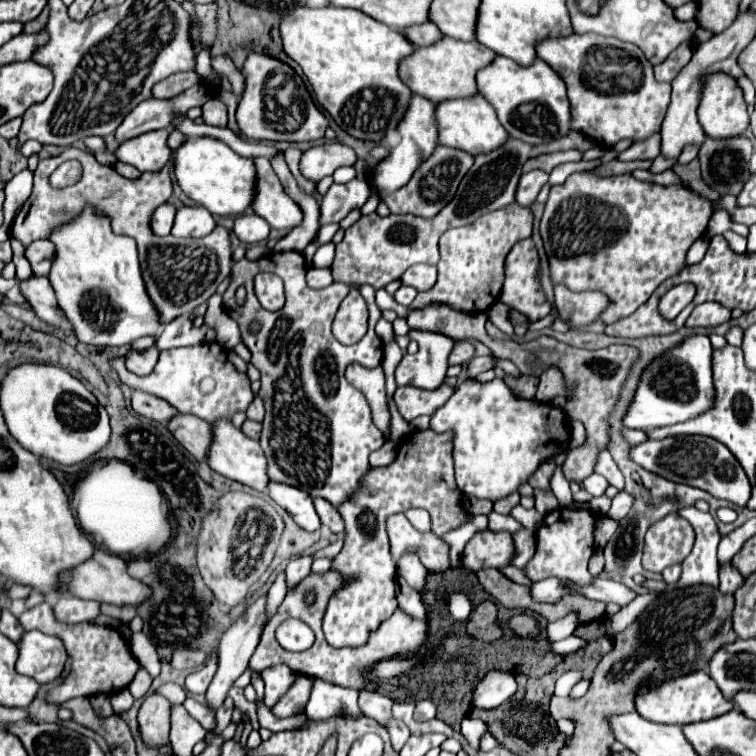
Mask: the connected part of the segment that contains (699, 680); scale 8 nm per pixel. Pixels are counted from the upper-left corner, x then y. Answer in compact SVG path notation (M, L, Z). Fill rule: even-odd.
M692 672L692 676L684 676L680 680L668 680L668 684L660 684L660 688L648 684L648 688L640 692L640 698L636 698L638 714L656 724L686 726L686 724L716 718L720 714L730 712L732 708L734 708L734 702L722 696L720 688L706 672Z

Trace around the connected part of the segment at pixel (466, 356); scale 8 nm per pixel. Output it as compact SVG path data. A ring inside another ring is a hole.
M462 340L462 342L458 342L454 348L452 348L452 354L450 354L450 364L464 364L464 362L468 362L468 360L472 360L472 356L474 356L474 346L468 342L468 340Z

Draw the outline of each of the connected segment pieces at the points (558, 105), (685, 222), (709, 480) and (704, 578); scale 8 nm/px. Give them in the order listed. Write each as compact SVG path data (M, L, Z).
M498 56L498 60L478 72L478 92L494 106L500 124L504 124L516 140L526 144L548 144L572 130L566 84L540 58L532 66L520 66L514 60Z
M576 172L560 186L550 188L550 196L540 220L540 236L548 254L552 284L564 284L574 292L600 290L612 304L604 310L602 322L612 324L630 316L644 304L652 292L670 276L684 268L688 248L704 234L712 216L712 202L688 190L686 186L658 186L640 182L634 176L600 178L586 172Z
M676 436L676 438L664 438L664 440L648 440L644 444L632 446L632 460L636 460L640 466L668 480L702 488L710 492L714 498L728 500L738 506L746 506L750 500L750 482L744 468L734 458L734 454L714 438Z
M684 506L678 510L678 514L692 522L696 542L690 556L687 556L681 564L680 580L674 584L674 588L688 588L696 584L718 588L716 548L720 542L720 532L714 516L710 512L700 512L696 506Z

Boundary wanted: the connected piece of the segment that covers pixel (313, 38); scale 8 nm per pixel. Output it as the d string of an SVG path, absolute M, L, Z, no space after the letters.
M336 6L296 8L292 16L286 16L280 22L280 32L286 54L302 66L318 102L330 112L334 122L344 132L348 132L358 140L380 142L386 136L386 130L394 130L400 124L414 96L398 74L400 62L416 50L416 46L404 34L388 28L386 24L378 22L372 16L366 16L360 10L336 8Z

